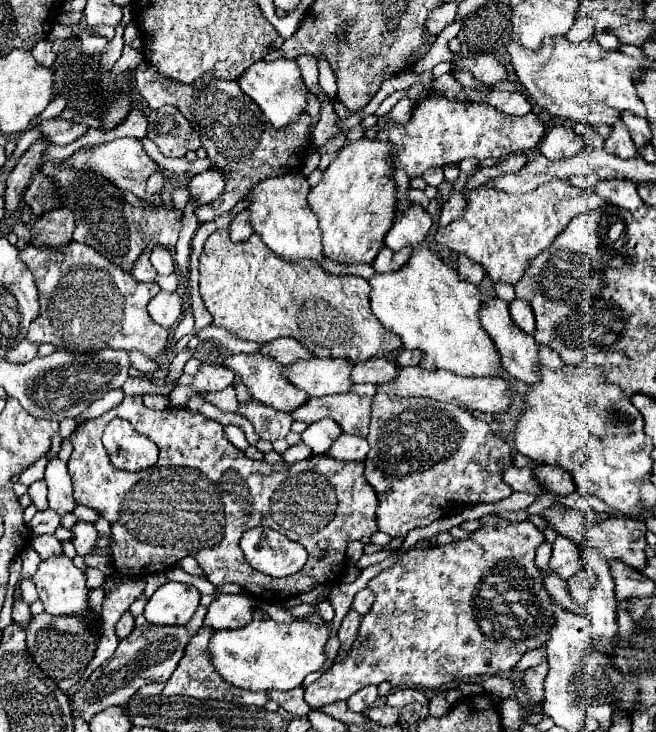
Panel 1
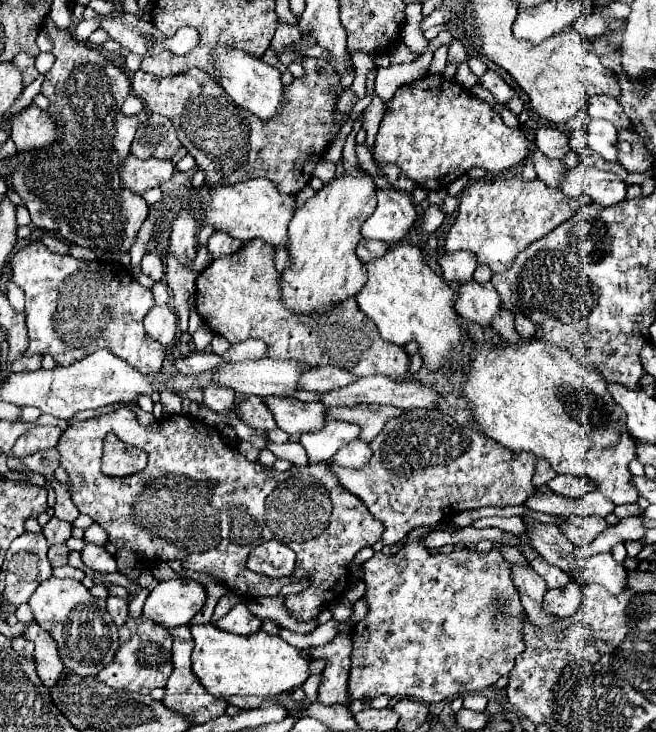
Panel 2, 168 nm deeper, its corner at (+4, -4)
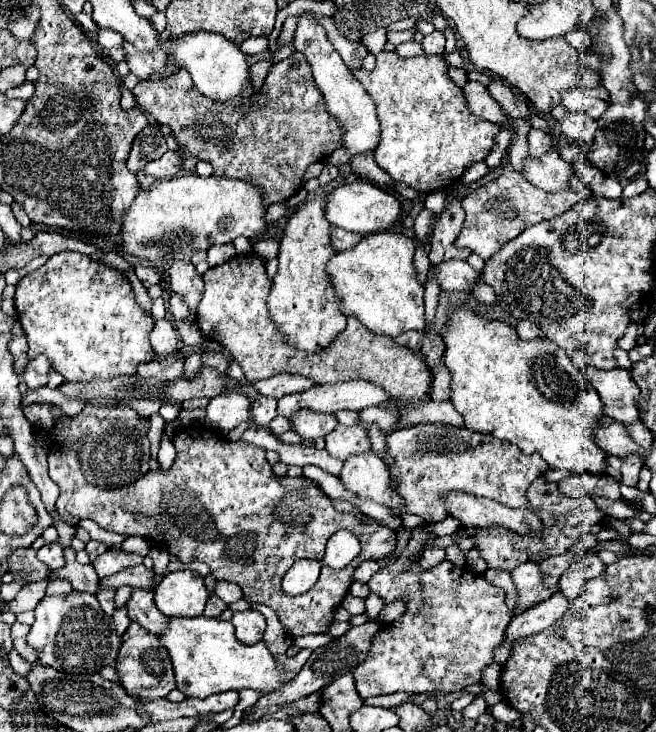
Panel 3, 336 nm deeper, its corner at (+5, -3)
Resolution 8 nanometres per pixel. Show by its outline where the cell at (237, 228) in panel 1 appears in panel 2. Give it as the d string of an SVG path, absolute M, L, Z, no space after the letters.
M215 231L215 233L209 237L209 251L211 251L213 259L217 259L217 257L221 257L221 255L231 255L231 253L239 251L241 245L243 245L243 243L241 243L239 239L231 237L231 235L225 233L225 231Z

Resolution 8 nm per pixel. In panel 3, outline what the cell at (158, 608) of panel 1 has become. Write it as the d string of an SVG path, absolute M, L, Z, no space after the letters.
M192 570L170 572L154 594L156 606L166 616L200 616L210 598L204 578Z

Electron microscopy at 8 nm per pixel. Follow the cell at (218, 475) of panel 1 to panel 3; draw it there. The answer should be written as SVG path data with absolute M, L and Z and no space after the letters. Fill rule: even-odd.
M190 426L180 434L176 434L172 442L176 446L178 456L168 472L150 470L142 480L120 490L118 488L102 490L90 486L82 476L78 456L74 454L74 450L66 446L54 448L48 454L48 462L50 462L50 478L60 488L60 496L56 500L56 512L70 526L78 526L80 520L90 518L100 528L110 532L166 542L168 552L178 556L186 564L192 560L206 562L216 580L238 584L244 592L244 600L262 602L270 606L278 614L278 620L284 626L284 630L294 638L306 634L324 634L332 624L336 608L342 604L344 596L350 590L350 584L354 582L354 570L366 560L382 560L394 552L396 538L390 528L374 522L372 518L360 522L350 514L336 512L330 498L320 490L316 482L308 478L290 478L290 476L278 478L272 472L272 466L268 464L266 452L262 452L262 448L254 448L252 444L242 444L242 442L228 442L204 426ZM338 530L350 530L360 540L362 550L356 556L356 560L350 562L346 570L332 570L330 566L322 566L314 590L308 590L302 596L288 596L280 588L286 570L300 558L322 560L328 538Z

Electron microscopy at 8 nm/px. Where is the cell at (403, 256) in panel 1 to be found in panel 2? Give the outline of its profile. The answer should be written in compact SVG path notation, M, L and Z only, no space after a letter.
M363 239L363 241L359 243L359 247L357 247L357 255L359 255L365 263L383 257L387 251L389 251L389 245L383 245L383 243L379 243L379 241L367 241L367 239Z

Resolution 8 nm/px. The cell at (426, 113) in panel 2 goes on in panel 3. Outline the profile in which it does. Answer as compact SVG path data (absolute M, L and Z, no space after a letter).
M380 52L376 56L376 66L372 72L358 68L352 70L352 74L374 98L378 108L382 140L374 152L374 160L396 182L404 182L406 186L422 194L446 190L466 172L468 166L484 160L490 154L494 146L494 136L498 134L498 124L488 122L466 108L462 90L446 76L446 62L442 56L422 54L418 58L400 58L396 52Z

